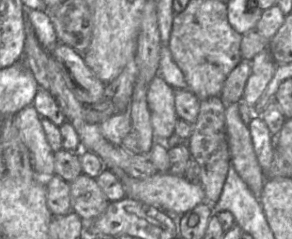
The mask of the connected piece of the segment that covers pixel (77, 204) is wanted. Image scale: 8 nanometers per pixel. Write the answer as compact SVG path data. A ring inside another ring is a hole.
M80 174L69 183L71 208L84 222L93 221L99 217L110 203L96 178Z

